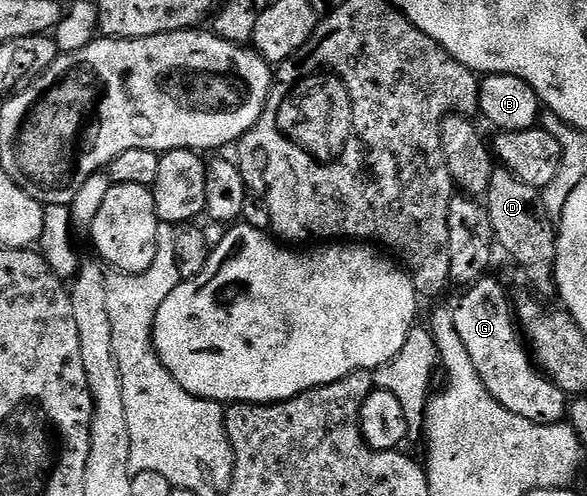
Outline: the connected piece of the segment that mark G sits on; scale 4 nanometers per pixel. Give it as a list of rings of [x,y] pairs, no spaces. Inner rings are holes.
[[[495,276],[484,277],[478,283],[467,286],[464,293],[457,299],[456,305],[451,306],[454,327],[458,327],[458,336],[462,338],[462,343],[466,351],[470,351],[470,359],[474,359],[474,371],[482,379],[486,391],[506,407],[514,415],[522,419],[530,419],[539,425],[558,425],[568,416],[569,402],[566,395],[549,378],[545,377],[539,369],[536,368],[529,350],[523,344],[516,342],[516,333],[518,337],[518,322],[514,312],[513,298],[508,298],[508,293],[504,290],[504,285],[500,281],[495,281]]]

